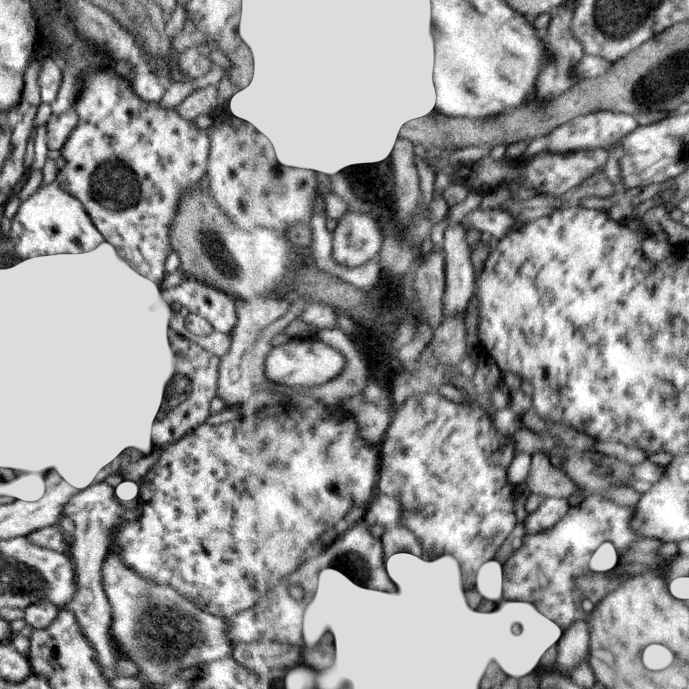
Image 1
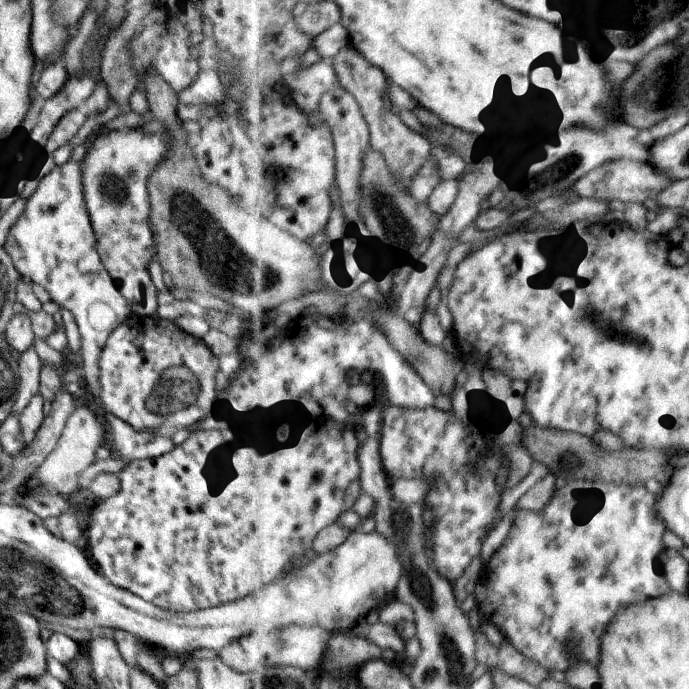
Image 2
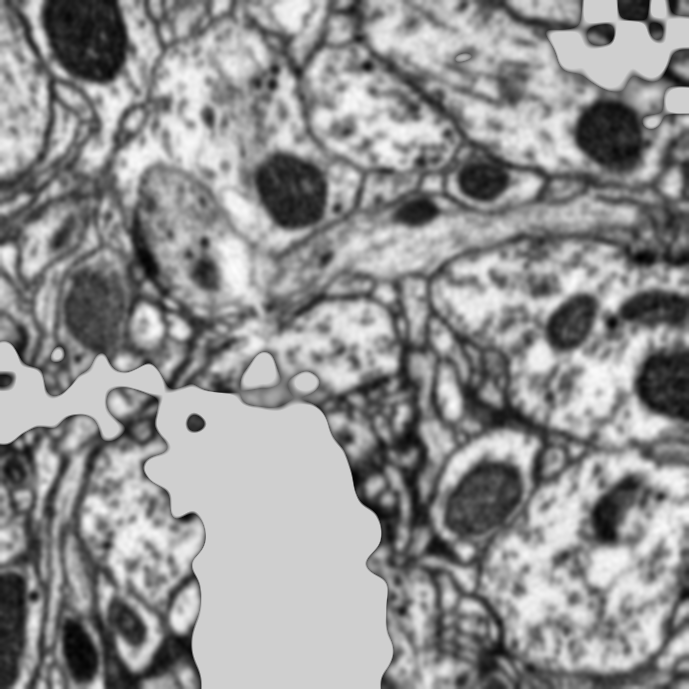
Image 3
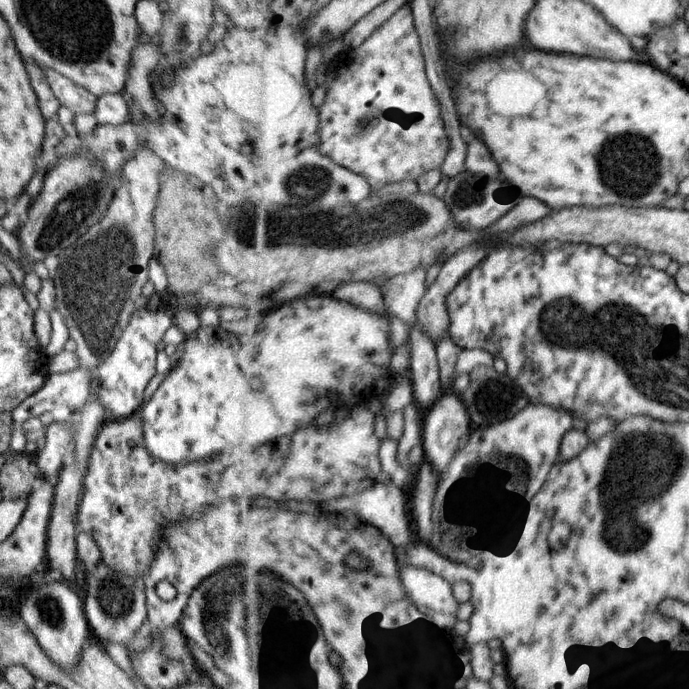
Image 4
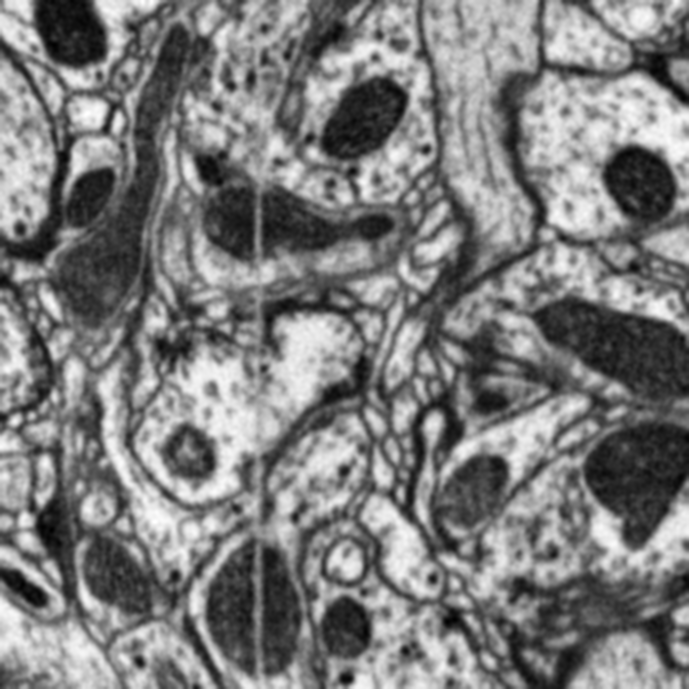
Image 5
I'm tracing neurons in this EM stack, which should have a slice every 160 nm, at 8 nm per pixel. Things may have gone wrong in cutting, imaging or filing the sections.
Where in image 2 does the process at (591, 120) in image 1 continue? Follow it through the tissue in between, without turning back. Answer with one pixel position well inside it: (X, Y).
(551, 167)

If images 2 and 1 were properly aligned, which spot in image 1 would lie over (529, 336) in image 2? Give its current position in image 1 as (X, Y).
(533, 338)

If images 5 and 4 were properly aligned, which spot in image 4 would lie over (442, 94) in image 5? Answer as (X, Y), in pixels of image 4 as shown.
(445, 95)

